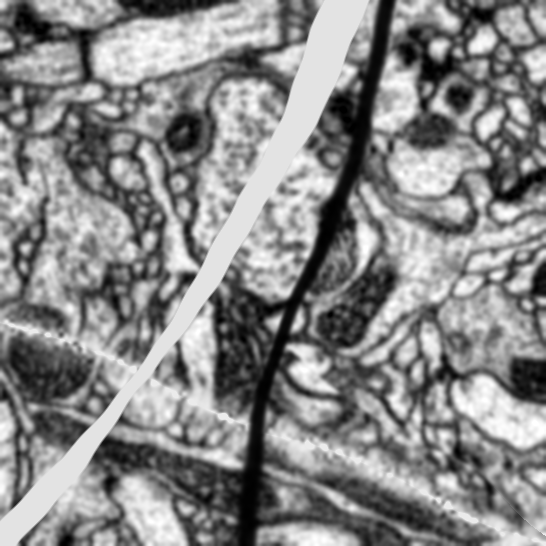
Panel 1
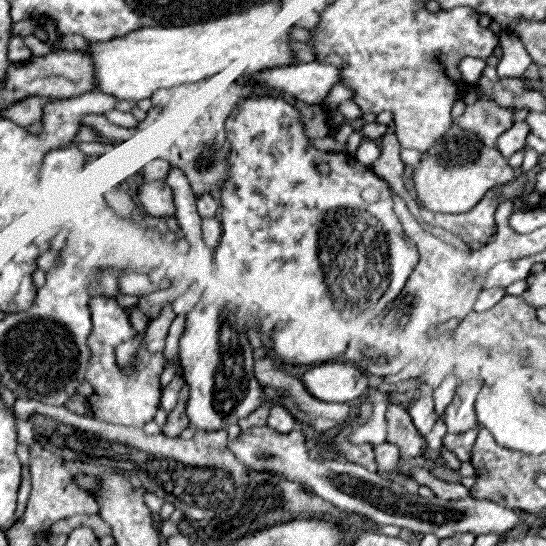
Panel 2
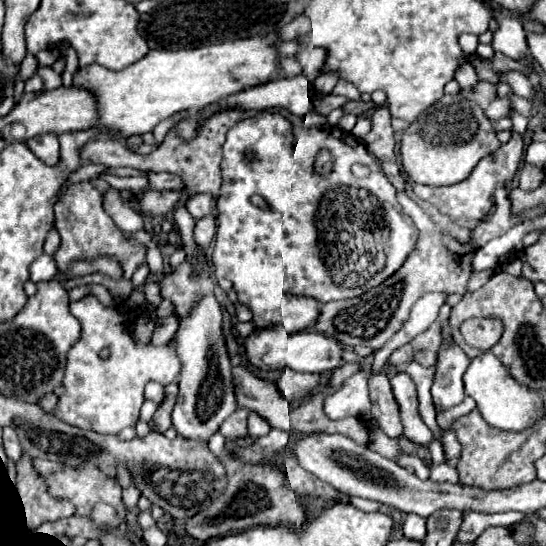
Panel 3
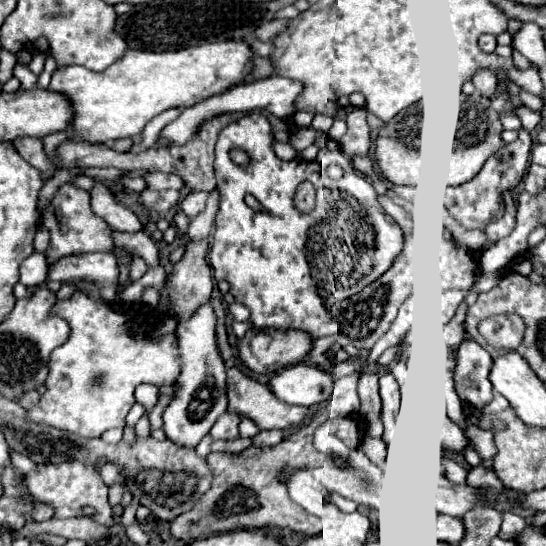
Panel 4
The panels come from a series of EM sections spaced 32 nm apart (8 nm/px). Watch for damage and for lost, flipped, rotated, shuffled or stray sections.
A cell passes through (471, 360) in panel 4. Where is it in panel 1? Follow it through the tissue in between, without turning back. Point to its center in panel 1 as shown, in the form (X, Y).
(437, 410)

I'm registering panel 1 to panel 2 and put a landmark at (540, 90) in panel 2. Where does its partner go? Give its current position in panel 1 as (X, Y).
(512, 71)

